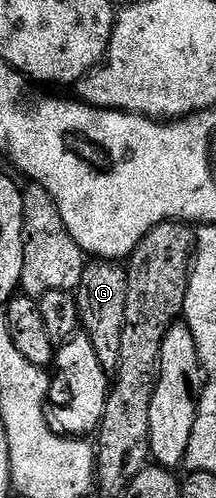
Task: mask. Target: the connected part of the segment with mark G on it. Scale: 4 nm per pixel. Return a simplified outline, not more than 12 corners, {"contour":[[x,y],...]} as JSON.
{"contour":[[92,260],[75,296],[97,361],[121,359],[128,277],[112,260]]}

